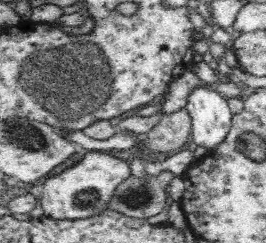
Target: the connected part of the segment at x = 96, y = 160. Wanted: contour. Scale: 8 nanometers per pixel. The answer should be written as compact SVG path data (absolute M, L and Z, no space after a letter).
M88 152L76 165L68 166L41 184L41 205L44 215L58 221L98 217L110 210L110 199L117 191L118 185L130 176L130 164L128 165L126 160L103 152Z

